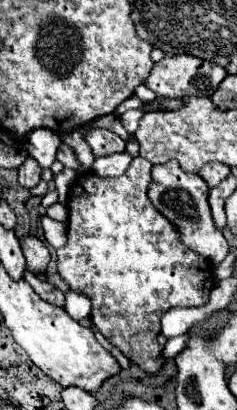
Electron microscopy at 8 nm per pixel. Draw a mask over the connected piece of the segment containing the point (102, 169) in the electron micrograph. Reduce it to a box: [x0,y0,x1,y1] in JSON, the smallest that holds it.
[92,152,132,176]

